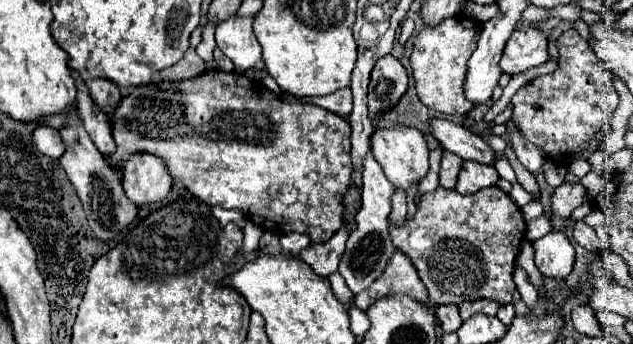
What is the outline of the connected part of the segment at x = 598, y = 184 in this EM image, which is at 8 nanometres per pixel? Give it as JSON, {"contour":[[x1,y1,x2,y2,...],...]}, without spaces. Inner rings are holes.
{"contour":[[589,171,585,177,583,177,583,185,587,189,587,201,595,201,597,195,605,189,605,179,601,175,597,175,595,171]]}

